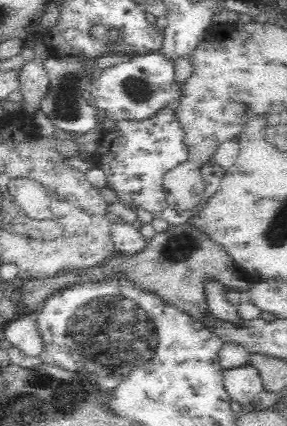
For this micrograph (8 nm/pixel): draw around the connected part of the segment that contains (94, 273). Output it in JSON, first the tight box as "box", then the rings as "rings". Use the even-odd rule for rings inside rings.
{"box":[20,222,254,322],"rings":[[[186,222],[169,226],[165,232],[156,233],[137,256],[126,259],[116,259],[116,256],[112,256],[100,267],[90,268],[82,274],[62,274],[58,278],[24,281],[20,289],[20,304],[27,314],[34,315],[54,291],[80,281],[101,279],[102,275],[114,275],[114,272],[129,277],[142,288],[157,292],[166,303],[190,313],[194,320],[203,322],[210,320],[212,315],[206,301],[206,284],[210,280],[220,283],[225,292],[235,290],[244,296],[254,283],[240,272],[222,244],[210,239],[206,231]]]}

